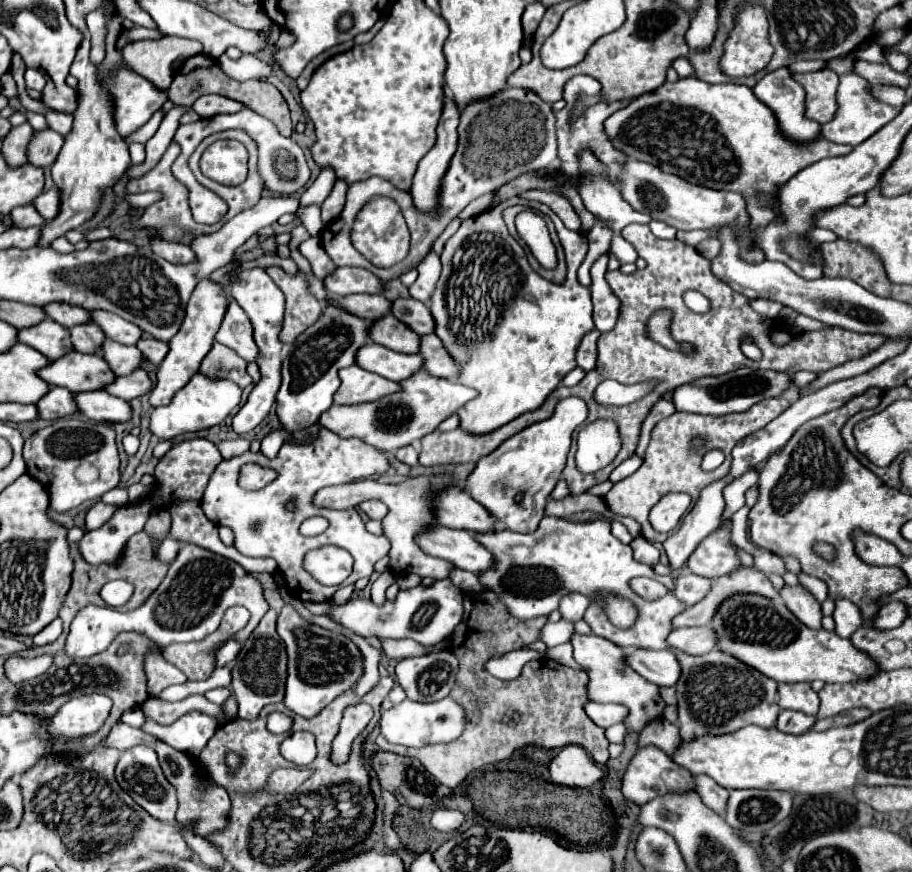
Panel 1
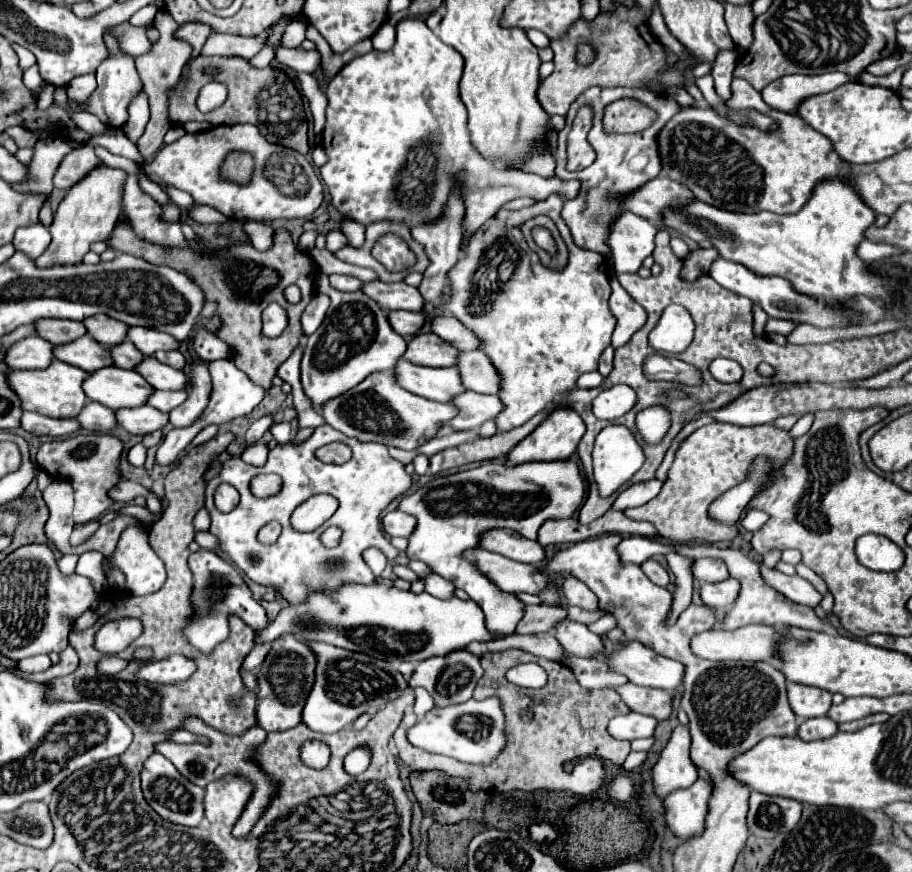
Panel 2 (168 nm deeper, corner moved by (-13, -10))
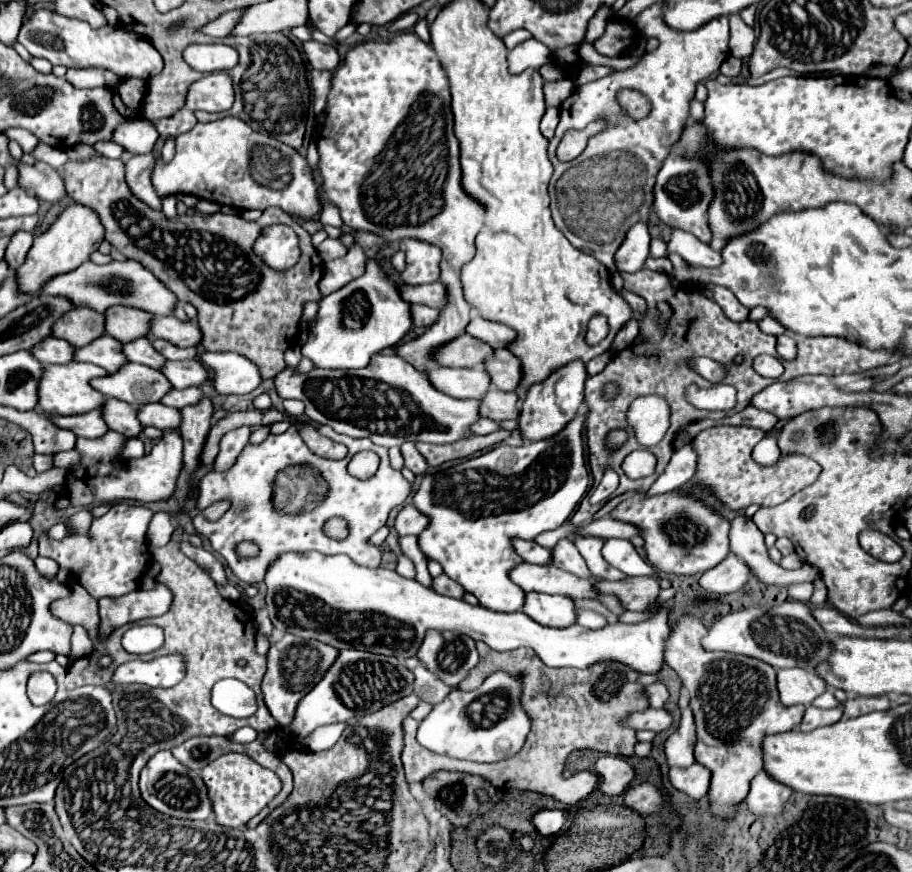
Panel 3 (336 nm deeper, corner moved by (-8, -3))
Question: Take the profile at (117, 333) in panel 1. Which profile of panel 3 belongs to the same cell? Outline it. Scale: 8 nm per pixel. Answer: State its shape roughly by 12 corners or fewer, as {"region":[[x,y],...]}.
{"region":[[154,317],[150,335],[176,347],[200,343],[194,321]]}

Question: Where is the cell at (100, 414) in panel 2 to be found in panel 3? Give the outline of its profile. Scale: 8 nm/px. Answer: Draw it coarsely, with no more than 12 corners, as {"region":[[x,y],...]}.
{"region":[[106,399],[102,417],[124,437],[136,437],[142,425],[136,407]]}

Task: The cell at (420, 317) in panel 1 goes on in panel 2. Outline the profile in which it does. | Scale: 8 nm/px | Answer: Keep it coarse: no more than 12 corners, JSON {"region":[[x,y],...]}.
{"region":[[453,316],[431,322],[431,330],[459,350],[477,350],[483,342]]}

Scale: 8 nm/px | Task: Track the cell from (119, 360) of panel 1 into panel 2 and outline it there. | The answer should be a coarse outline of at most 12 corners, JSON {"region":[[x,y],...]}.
{"region":[[145,358],[137,370],[157,390],[185,390],[187,374]]}

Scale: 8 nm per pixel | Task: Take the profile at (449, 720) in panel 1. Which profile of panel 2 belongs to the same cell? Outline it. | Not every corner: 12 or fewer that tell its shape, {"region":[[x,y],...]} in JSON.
{"region":[[497,696],[435,708],[411,744],[491,764],[507,744]]}

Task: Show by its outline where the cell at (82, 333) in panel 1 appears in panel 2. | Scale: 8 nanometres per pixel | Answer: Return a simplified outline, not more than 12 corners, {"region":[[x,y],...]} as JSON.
{"region":[[133,342],[111,348],[115,366],[135,368],[145,360]]}

